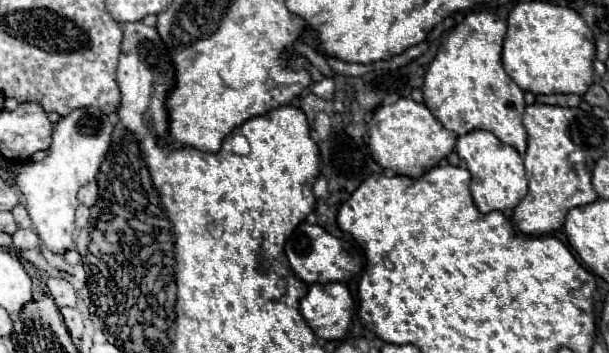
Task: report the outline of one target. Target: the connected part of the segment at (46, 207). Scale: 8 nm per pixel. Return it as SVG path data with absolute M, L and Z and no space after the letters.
M95 106L75 108L67 116L59 118L53 126L53 142L47 148L47 156L41 162L19 166L17 186L23 194L27 212L33 220L35 232L53 252L65 252L73 248L75 232L75 208L77 190L95 180L99 166L111 146L113 122Z

